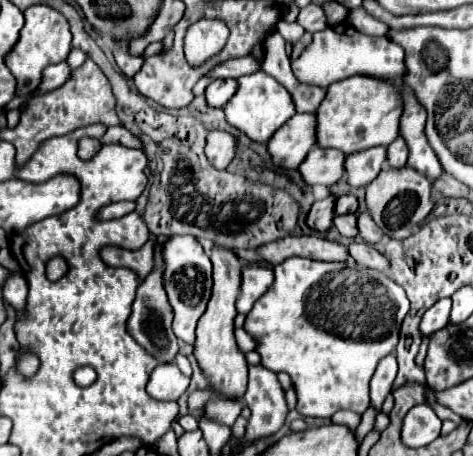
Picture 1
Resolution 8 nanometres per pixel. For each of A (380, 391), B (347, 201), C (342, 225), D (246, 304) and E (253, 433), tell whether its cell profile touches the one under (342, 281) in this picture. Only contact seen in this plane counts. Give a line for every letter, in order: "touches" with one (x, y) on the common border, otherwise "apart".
A: touches (372, 376)
B: apart
C: apart
D: touches (265, 291)
E: touches (267, 367)

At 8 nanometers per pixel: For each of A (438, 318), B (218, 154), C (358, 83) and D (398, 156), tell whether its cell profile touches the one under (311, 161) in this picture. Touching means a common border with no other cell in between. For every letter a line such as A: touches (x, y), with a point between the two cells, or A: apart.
A: apart
B: apart
C: touches (332, 148)
D: apart

